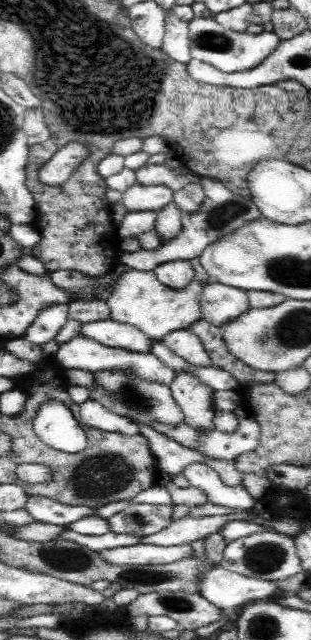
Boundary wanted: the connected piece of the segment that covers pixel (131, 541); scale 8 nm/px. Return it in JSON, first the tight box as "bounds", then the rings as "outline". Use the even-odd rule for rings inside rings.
{"bounds":[59,528,141,552],"outline":[[[64,528],[59,531],[59,538],[63,540],[71,540],[81,546],[87,546],[90,550],[99,552],[104,549],[112,549],[115,547],[129,546],[138,544],[141,537],[136,535],[125,535],[125,533],[103,533],[103,535],[81,535],[75,533],[73,529]]]}

